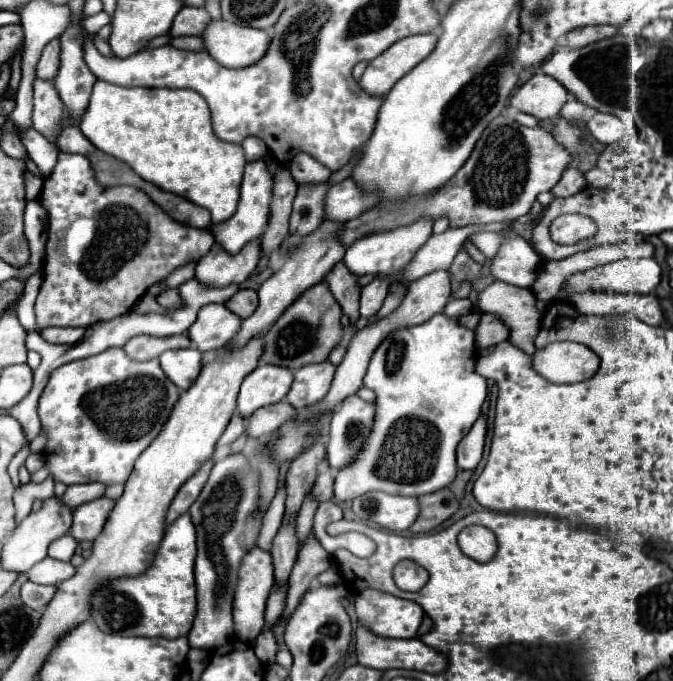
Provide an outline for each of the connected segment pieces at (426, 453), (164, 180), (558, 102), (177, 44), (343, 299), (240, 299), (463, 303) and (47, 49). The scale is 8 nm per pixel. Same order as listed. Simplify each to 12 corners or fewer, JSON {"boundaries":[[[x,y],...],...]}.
{"boundaries":[[[396,328],[364,386],[376,420],[334,498],[448,486],[480,418],[474,330]],[[98,80],[78,128],[146,182],[236,212],[244,150],[198,92]],[[544,72],[510,98],[538,120],[560,114],[568,90]],[[178,36],[170,46],[180,50],[204,50],[200,36]],[[338,262],[326,282],[356,332],[360,288]],[[238,290],[226,308],[248,318],[258,306],[254,290]],[[450,300],[446,316],[464,316],[472,312],[470,300]],[[48,42],[36,77],[52,80],[60,68],[60,42]]]}

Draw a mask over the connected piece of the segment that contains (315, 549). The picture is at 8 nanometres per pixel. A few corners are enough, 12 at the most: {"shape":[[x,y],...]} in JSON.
{"shape":[[310,534],[290,574],[282,620],[298,608],[330,554]]}

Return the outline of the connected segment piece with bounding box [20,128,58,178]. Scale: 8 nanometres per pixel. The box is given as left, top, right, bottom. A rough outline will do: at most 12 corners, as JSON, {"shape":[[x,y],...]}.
{"shape":[[34,128],[20,134],[44,178],[58,160],[58,148]]}

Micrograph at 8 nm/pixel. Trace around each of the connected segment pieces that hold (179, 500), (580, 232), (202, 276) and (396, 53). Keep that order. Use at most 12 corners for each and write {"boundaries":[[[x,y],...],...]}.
{"boundaries":[[[214,460],[208,462],[178,490],[166,522],[188,512],[202,492]],[[578,214],[557,217],[550,226],[556,244],[593,237],[597,225]],[[260,244],[230,256],[220,246],[196,264],[202,286],[242,284],[260,260]],[[432,32],[398,40],[368,64],[358,86],[384,98],[432,54]]]}

